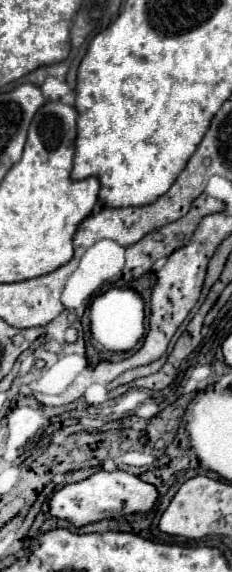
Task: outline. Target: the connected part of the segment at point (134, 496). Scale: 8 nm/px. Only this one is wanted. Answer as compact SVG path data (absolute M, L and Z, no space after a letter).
M120 469L98 471L84 481L70 483L70 485L64 485L62 489L58 489L50 499L50 515L56 519L68 521L74 527L82 527L82 525L96 523L102 519L148 511L154 507L156 499L158 499L158 491L154 485L144 483L126 471L120 471Z

